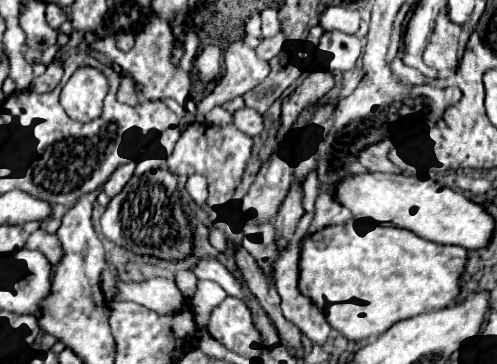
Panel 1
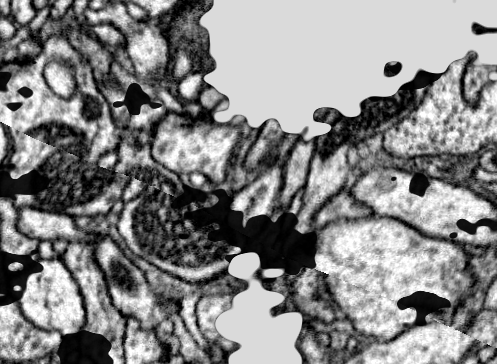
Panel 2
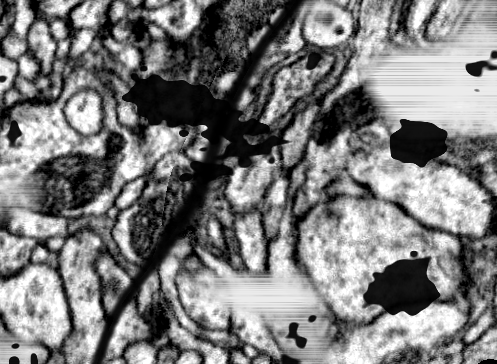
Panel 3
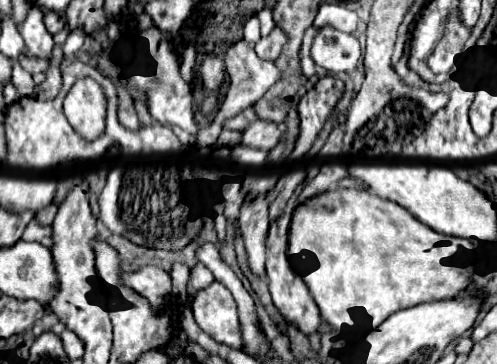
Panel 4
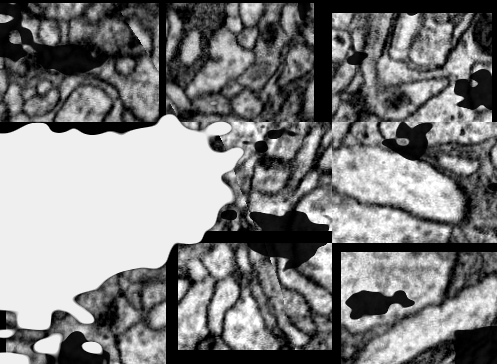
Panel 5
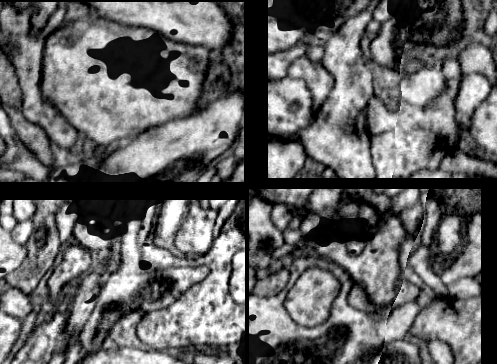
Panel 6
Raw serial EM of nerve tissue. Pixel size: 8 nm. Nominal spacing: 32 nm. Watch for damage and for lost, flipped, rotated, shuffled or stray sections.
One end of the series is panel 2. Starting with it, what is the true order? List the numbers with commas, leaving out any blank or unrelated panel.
2, 3, 4, 1, 6, 5

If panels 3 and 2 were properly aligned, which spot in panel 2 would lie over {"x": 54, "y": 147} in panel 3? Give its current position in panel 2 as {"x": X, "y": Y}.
{"x": 34, "y": 115}

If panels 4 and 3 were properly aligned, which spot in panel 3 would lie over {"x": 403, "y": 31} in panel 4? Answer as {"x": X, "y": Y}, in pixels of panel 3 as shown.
{"x": 396, "y": 6}

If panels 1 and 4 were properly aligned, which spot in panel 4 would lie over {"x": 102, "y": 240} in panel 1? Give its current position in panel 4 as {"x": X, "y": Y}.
{"x": 102, "y": 227}

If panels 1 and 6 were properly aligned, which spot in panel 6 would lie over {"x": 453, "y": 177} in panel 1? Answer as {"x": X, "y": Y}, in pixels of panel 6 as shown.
{"x": 192, "y": 353}

